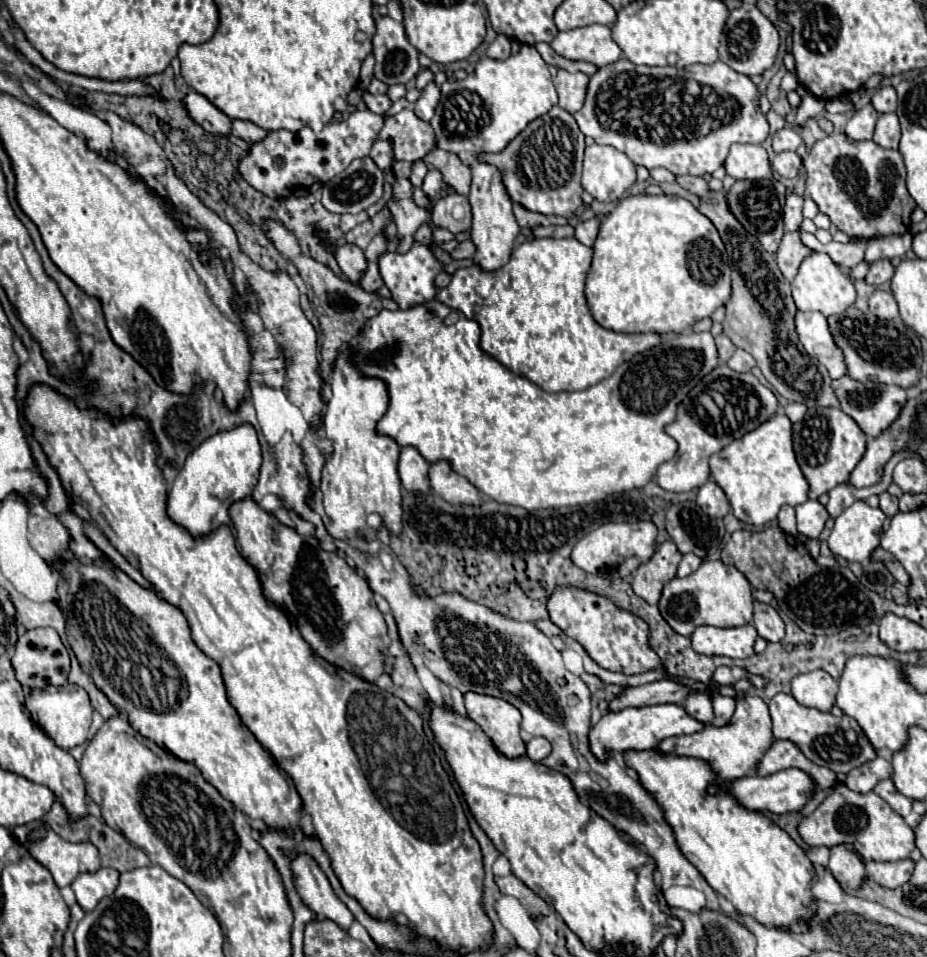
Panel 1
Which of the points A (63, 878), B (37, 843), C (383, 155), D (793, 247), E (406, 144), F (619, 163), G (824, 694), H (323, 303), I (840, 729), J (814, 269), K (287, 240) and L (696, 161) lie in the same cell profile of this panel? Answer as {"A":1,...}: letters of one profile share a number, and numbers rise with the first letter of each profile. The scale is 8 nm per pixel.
{"A":1,"B":1,"C":2,"D":3,"E":4,"F":5,"G":6,"H":7,"I":8,"J":9,"K":7,"L":10}

